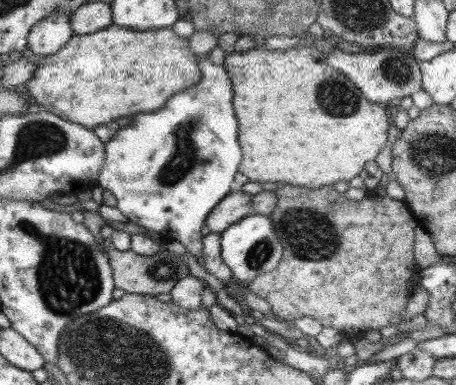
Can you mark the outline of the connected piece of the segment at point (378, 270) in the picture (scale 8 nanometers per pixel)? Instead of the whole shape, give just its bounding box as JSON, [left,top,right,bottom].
[247,184,420,339]

